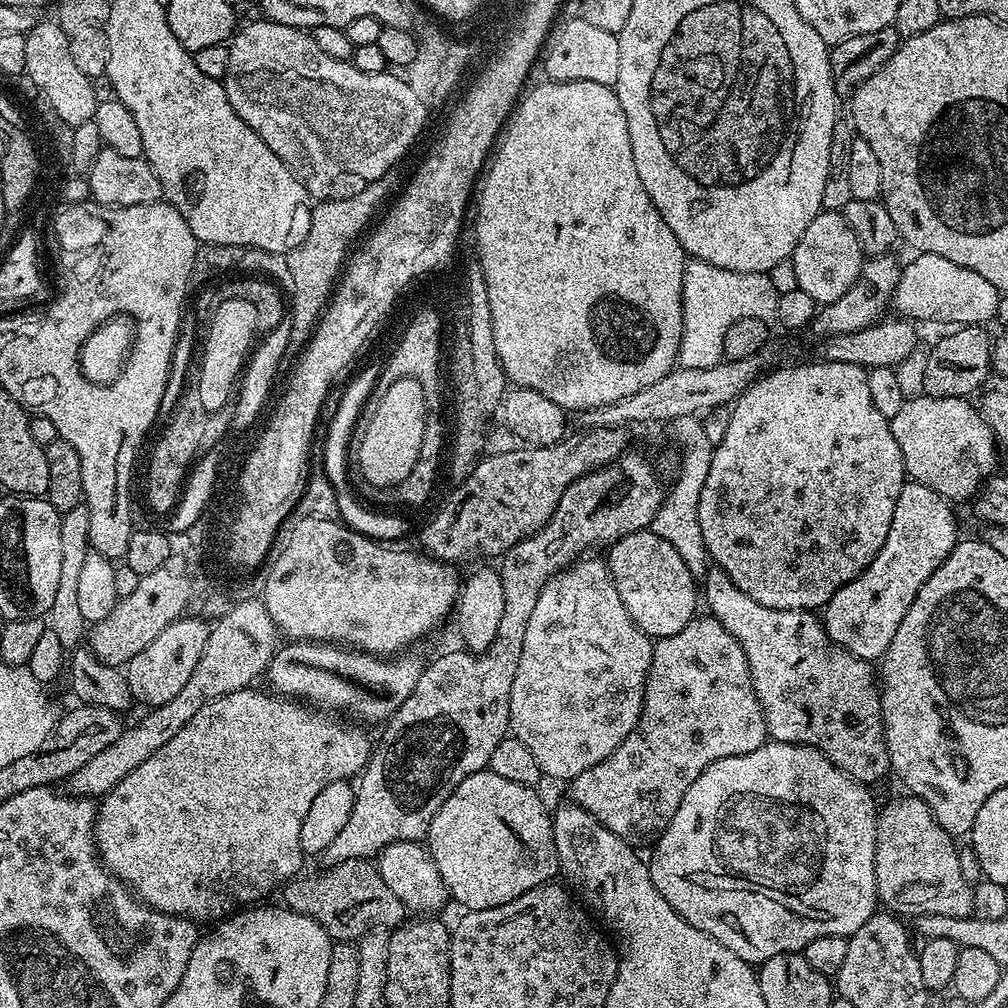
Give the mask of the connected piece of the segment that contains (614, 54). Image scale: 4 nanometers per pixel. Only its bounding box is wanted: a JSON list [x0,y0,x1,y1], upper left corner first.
[542,18,622,86]

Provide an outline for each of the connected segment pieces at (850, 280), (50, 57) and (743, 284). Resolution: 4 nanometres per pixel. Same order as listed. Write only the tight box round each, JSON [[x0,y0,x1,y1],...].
[[790,210,864,306],[24,19,96,126],[679,259,780,370]]

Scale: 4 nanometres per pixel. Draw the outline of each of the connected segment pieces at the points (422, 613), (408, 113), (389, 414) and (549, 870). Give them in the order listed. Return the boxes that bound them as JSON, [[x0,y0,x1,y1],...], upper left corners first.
[[262,519,462,658],[222,18,430,197],[358,377,430,488],[426,770,560,912]]

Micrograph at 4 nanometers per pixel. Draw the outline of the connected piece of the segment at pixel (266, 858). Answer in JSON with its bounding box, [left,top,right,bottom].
[94,686,370,922]

